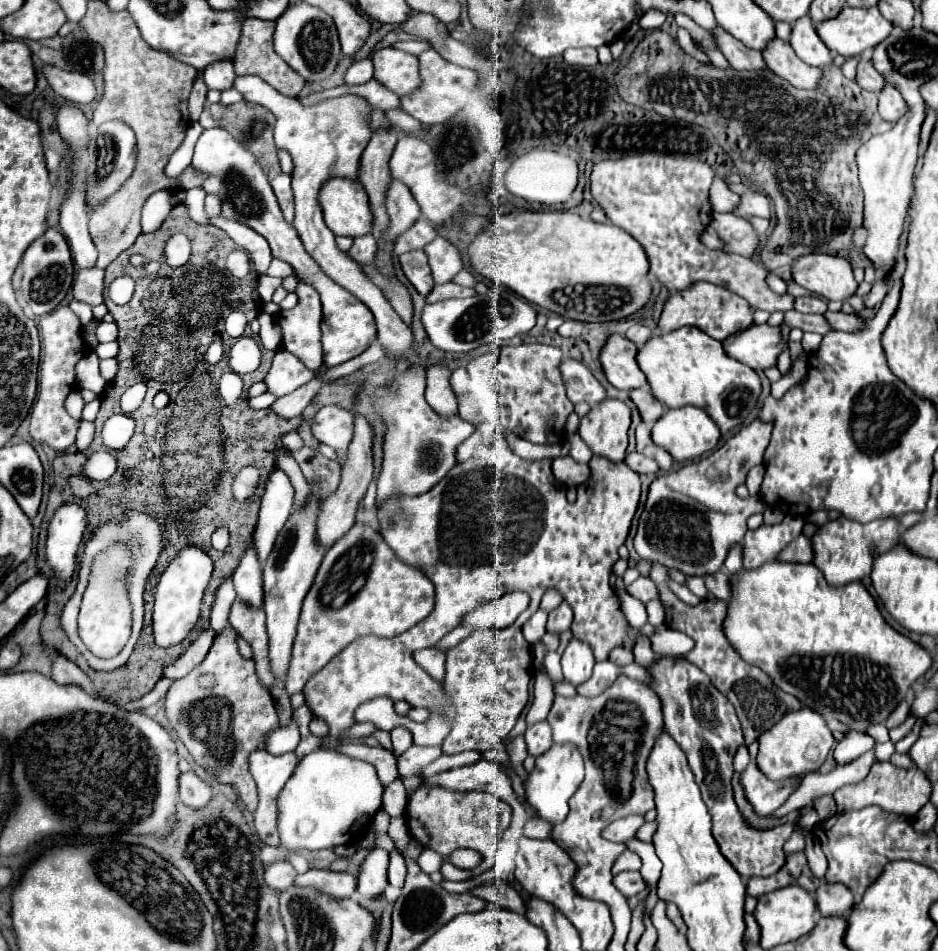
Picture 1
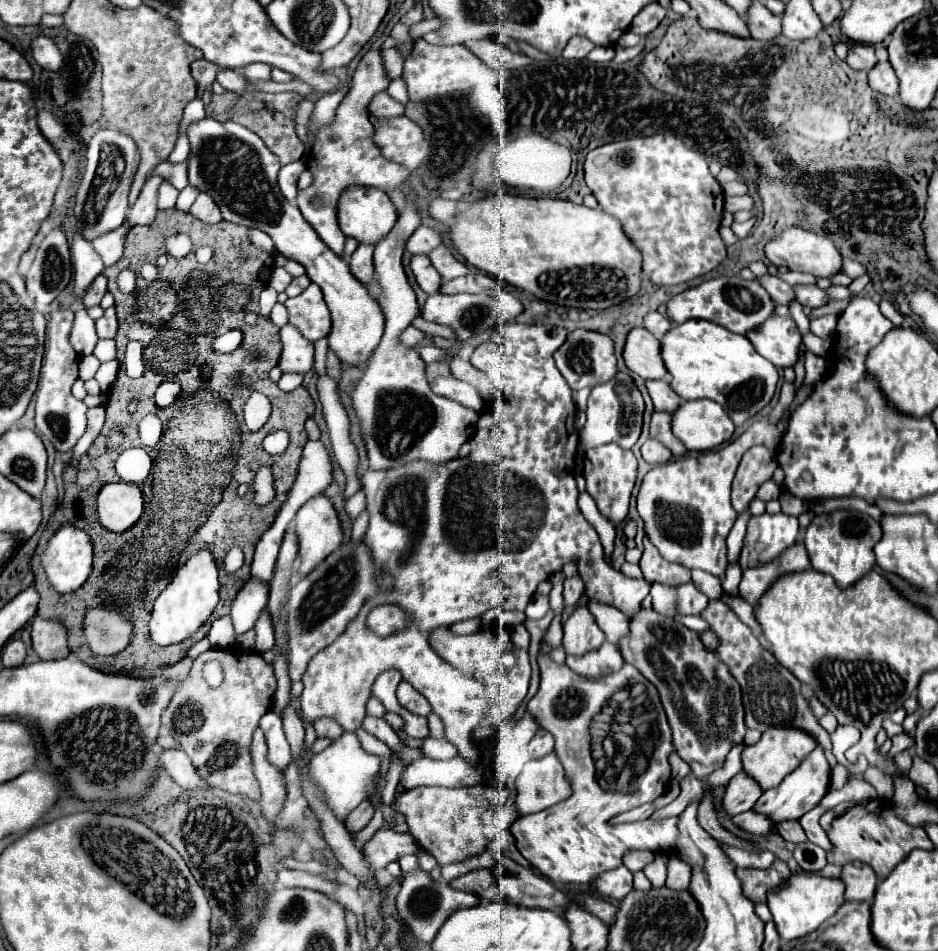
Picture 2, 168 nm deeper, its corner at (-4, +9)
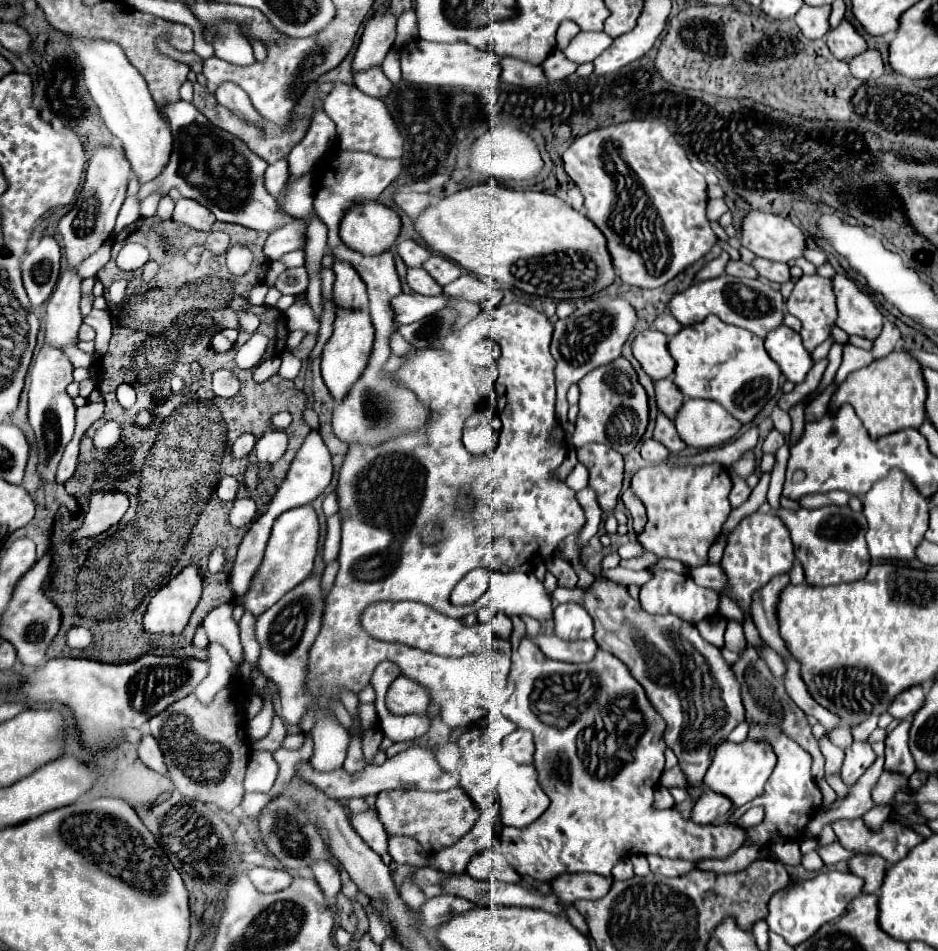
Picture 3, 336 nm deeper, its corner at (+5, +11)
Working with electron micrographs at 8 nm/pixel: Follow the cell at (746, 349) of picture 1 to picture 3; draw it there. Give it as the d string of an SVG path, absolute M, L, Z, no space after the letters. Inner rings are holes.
M783 324L775 330L771 330L763 338L763 342L765 342L767 354L773 360L777 360L777 366L781 368L785 378L795 384L801 382L805 378L805 374L809 372L809 368L813 366L811 356L805 352L805 348L801 344L801 336Z

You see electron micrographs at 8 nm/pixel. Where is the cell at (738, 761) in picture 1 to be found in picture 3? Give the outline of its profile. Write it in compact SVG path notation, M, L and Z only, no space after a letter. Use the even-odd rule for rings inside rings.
M675 766L675 768L663 772L661 784L663 784L663 786L677 786L677 788L687 790L687 784L689 784L689 782L687 782L687 776L685 776L685 772L681 770L681 766Z

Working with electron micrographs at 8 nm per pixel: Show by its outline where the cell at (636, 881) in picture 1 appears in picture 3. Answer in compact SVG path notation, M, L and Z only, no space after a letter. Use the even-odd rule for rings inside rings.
M565 874L551 882L555 894L563 902L575 902L579 898L595 900L605 896L613 884L613 878L605 878L599 874Z

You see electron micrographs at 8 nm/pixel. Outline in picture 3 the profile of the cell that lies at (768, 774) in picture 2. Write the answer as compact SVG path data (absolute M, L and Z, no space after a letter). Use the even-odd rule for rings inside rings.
M747 738L741 744L733 744L729 740L725 740L715 750L713 762L711 762L703 782L705 782L705 788L711 788L715 792L725 794L733 802L733 806L739 808L739 806L743 806L745 802L757 798L763 792L765 782L769 780L775 764L777 764L775 752L773 752L773 748L769 746L767 740L751 740L751 738Z

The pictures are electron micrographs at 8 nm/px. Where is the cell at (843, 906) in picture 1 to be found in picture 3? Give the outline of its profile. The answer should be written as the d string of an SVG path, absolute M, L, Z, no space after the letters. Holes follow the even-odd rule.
M857 854L851 860L847 860L847 868L851 874L859 876L865 880L863 884L863 894L877 894L881 888L881 880L885 876L885 860L879 856L865 856Z

